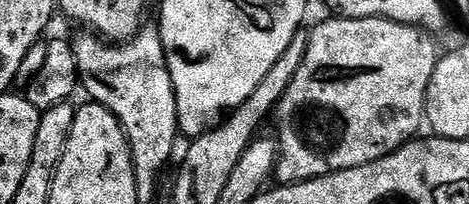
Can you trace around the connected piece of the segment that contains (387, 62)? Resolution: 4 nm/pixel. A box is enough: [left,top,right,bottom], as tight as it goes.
[273,17,441,184]

